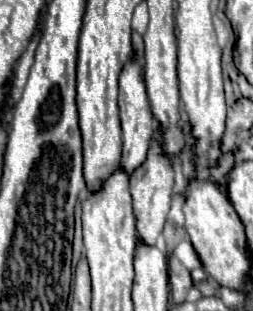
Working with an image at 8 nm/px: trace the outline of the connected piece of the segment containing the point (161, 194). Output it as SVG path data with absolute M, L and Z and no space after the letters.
M157 127L157 139L153 141L147 161L131 175L131 197L133 197L133 213L137 219L137 237L145 245L155 245L157 237L163 231L165 217L171 207L171 197L173 197L173 165L167 155L163 155L163 145L161 145L161 129Z

